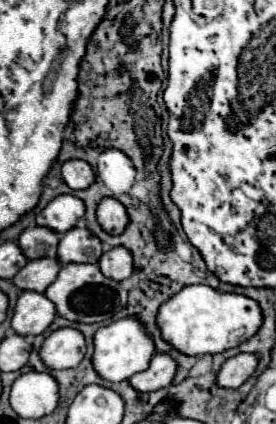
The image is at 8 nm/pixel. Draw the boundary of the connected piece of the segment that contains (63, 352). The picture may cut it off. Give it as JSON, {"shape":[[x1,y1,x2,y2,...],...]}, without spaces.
{"shape":[[74,327,54,331,42,345,40,357,50,369,76,367,86,353,84,335]]}

